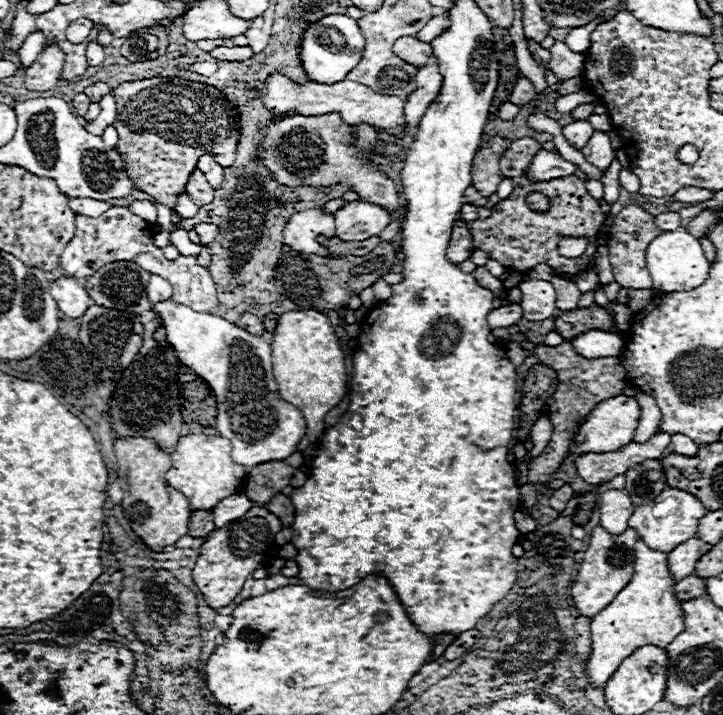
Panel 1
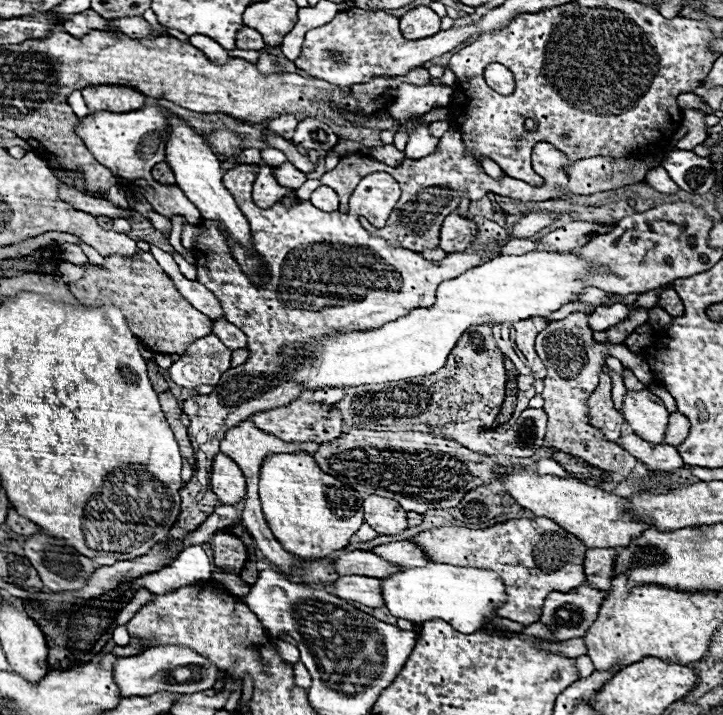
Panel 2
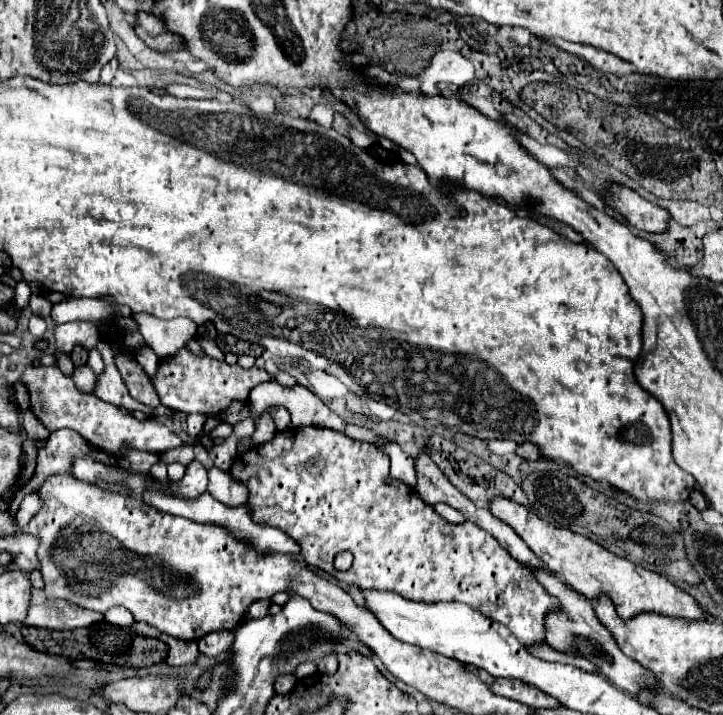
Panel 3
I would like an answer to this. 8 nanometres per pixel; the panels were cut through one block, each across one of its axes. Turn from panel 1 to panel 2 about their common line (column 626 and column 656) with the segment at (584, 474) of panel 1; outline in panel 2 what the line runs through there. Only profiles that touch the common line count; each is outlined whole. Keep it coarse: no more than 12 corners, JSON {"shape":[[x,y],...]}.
{"shape":[[632,432],[622,448],[654,470],[674,472],[684,466],[670,444],[650,444]]}

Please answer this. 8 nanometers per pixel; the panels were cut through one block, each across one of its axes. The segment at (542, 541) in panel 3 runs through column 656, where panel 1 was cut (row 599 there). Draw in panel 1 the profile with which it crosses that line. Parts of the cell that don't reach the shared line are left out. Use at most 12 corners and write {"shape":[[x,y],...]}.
{"shape":[[636,530],[590,534],[572,584],[580,614],[604,610],[634,574]]}

